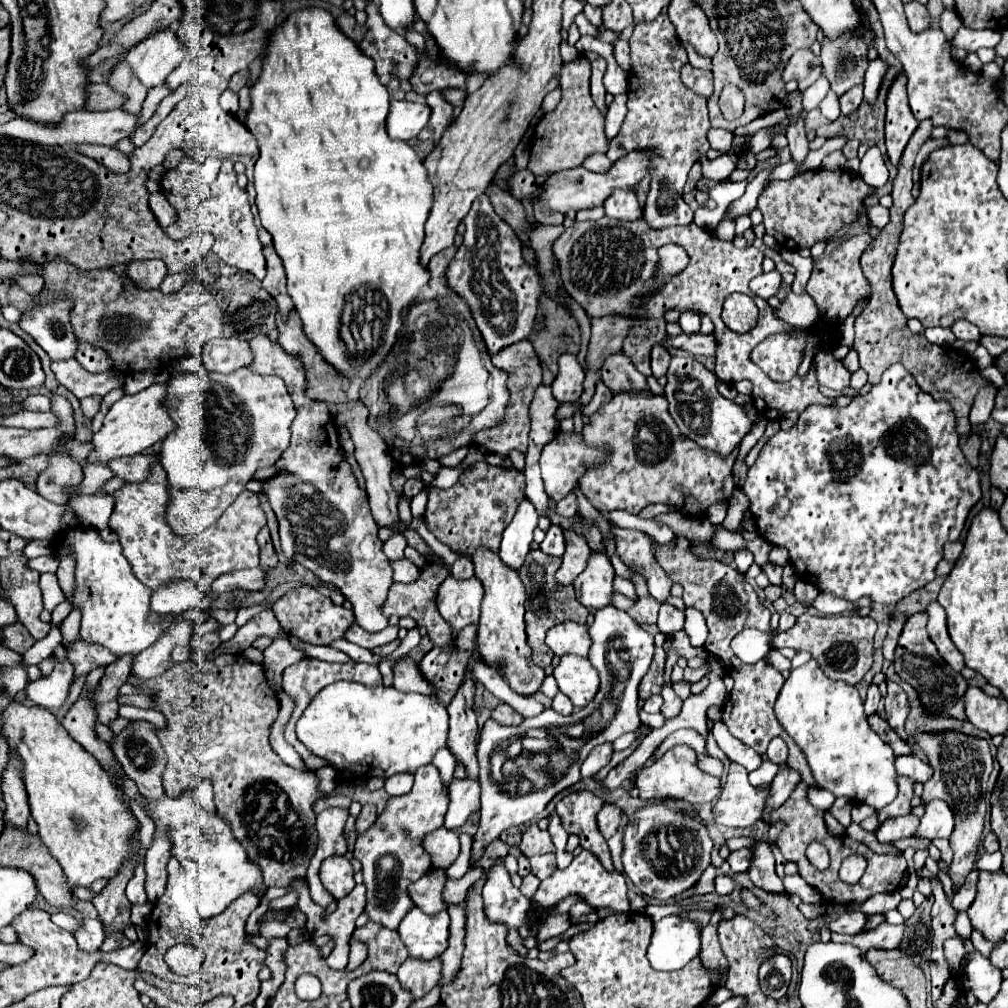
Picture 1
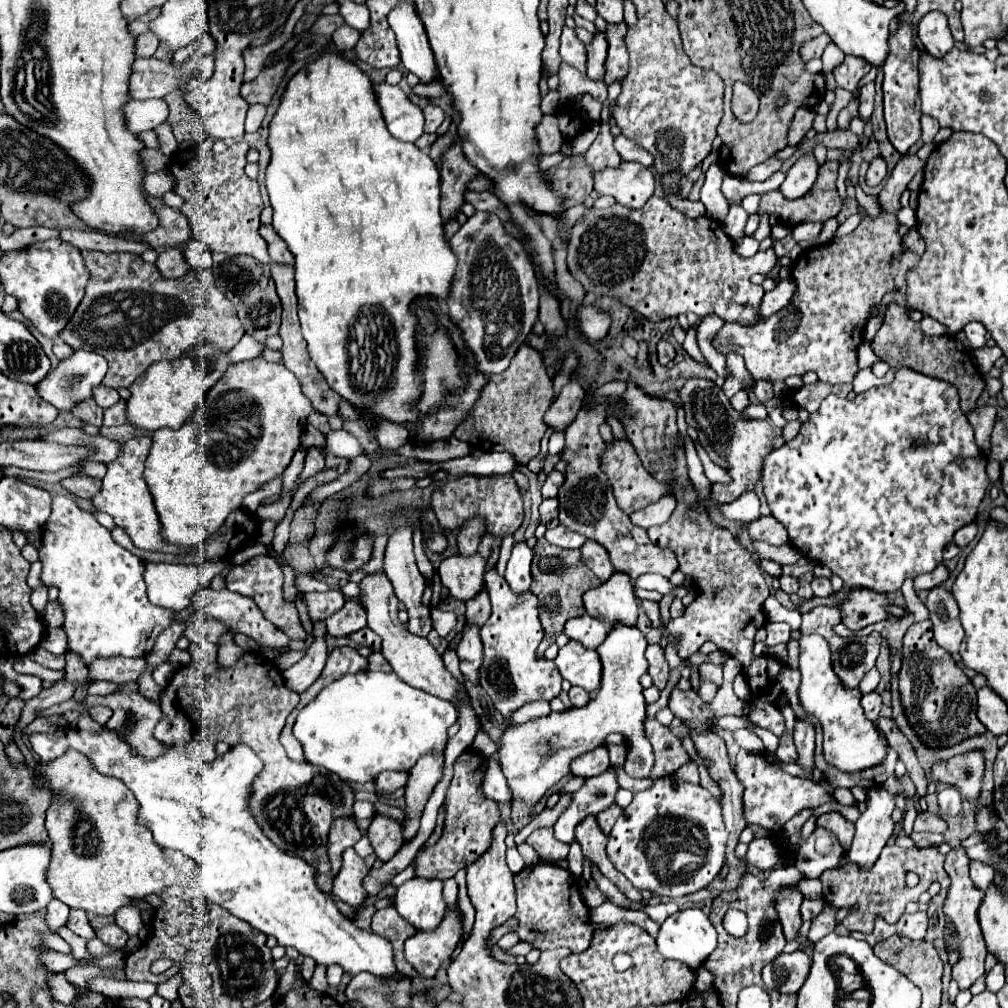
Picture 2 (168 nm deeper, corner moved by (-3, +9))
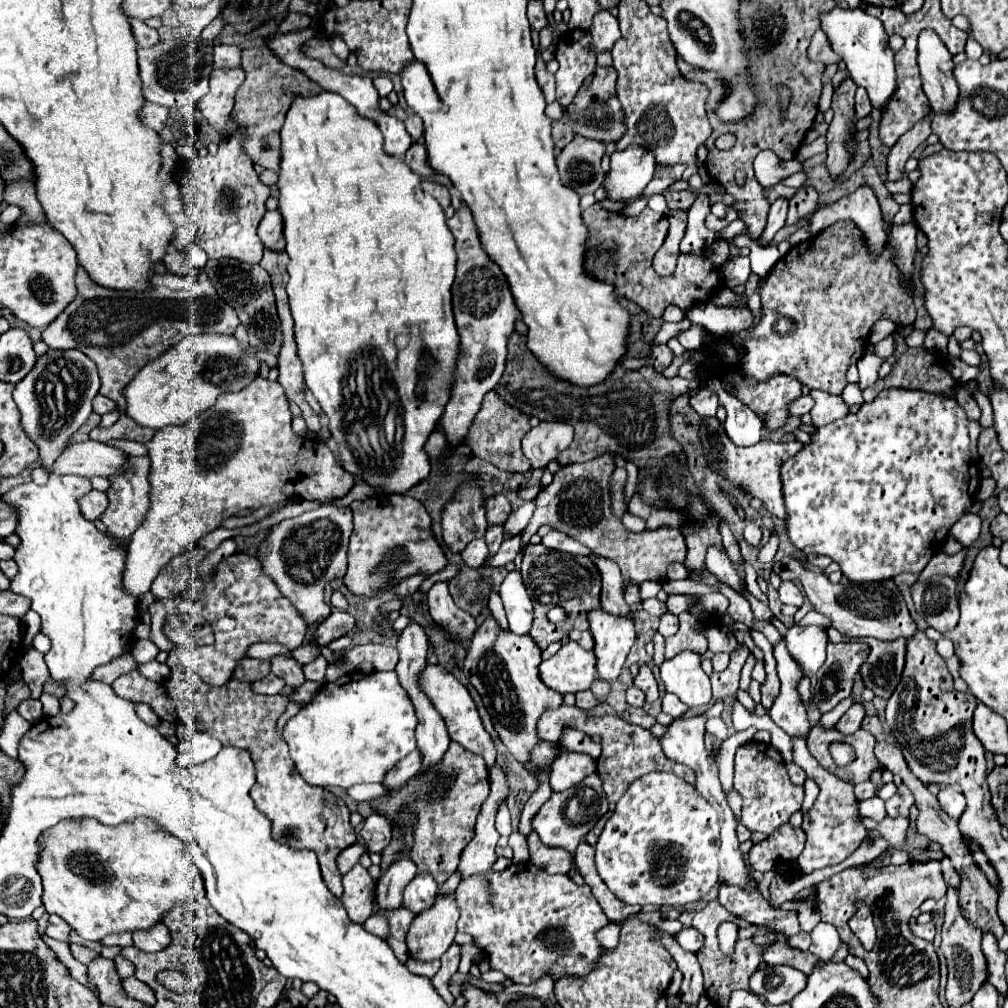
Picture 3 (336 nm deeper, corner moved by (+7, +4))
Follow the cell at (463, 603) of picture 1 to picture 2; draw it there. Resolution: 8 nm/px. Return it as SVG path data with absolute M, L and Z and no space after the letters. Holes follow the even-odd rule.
M475 552L473 556L451 556L441 562L439 576L443 586L455 600L467 602L483 588L485 558Z

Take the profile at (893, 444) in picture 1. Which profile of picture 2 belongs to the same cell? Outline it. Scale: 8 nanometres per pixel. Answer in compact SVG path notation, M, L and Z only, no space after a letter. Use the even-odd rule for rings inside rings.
M901 368L901 370L897 370L893 384L871 388L863 394L857 394L853 400L837 398L837 396L831 394L821 404L819 412L811 414L809 420L803 422L795 440L785 442L781 448L773 450L765 458L763 490L765 490L765 496L767 496L767 502L769 502L773 516L787 528L789 542L795 548L799 548L805 554L807 560L829 566L833 570L833 574L841 576L843 582L851 588L857 586L857 588L869 588L869 590L875 590L875 592L887 592L889 594L889 592L899 590L905 578L917 578L919 574L933 572L937 568L937 564L943 560L943 556L941 556L943 548L953 540L953 534L961 526L973 522L973 518L977 516L977 508L979 508L979 504L985 496L987 486L989 486L985 466L987 466L987 458L977 448L973 428L971 428L967 416L959 408L957 390L951 384L945 384L943 380L923 376L919 372L913 372L911 368ZM935 424L941 428L941 442L939 444L931 444L927 440L927 430Z

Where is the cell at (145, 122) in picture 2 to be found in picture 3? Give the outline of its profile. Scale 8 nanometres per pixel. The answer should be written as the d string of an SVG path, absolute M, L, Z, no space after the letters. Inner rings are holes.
M145 103L139 111L139 119L143 121L143 125L147 123L149 129L155 129L155 131L161 131L163 125L165 125L165 119L167 119L167 109L165 107L159 107L159 105L151 105L151 103Z

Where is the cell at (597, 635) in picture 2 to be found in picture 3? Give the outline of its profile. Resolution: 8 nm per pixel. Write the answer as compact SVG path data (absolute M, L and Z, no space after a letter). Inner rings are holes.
M571 631L569 639L575 641L575 643L579 643L583 649L593 649L593 645L595 645L591 631Z

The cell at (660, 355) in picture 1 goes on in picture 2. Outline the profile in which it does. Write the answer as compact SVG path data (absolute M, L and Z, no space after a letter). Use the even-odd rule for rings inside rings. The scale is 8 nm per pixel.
M661 340L659 344L657 344L657 354L659 354L659 364L661 366L667 366L667 364L671 364L673 362L673 358L675 358L675 348L673 348L673 344L669 344L667 340Z

